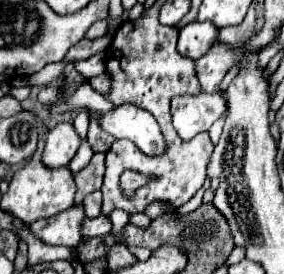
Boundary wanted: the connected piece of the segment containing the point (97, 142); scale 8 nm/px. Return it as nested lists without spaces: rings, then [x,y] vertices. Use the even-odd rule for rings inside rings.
[[[95,115],[91,117],[91,123],[89,123],[89,133],[87,133],[87,139],[89,139],[89,143],[91,143],[91,147],[95,149],[95,151],[109,151],[109,147],[111,147],[111,141],[113,141],[113,137],[109,135],[109,133],[105,133],[99,125],[97,125],[97,121],[95,121]]]

